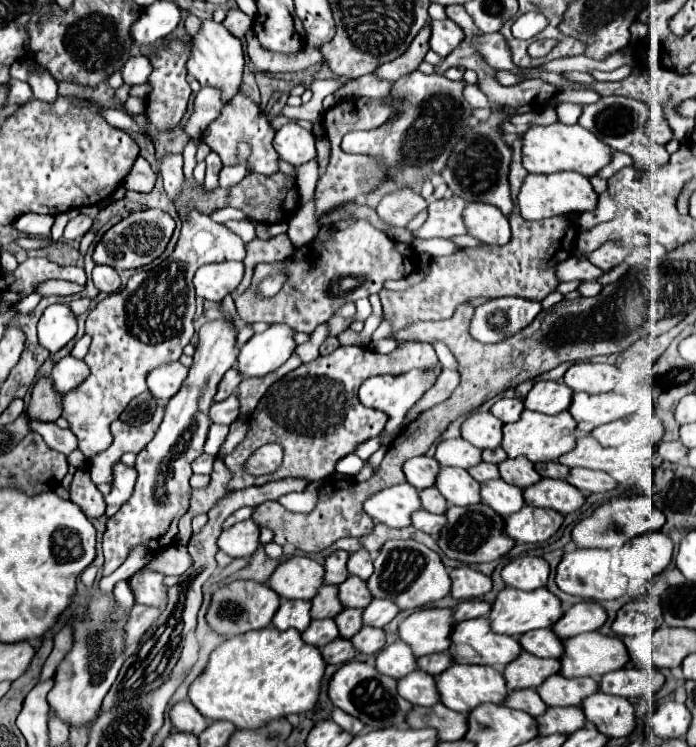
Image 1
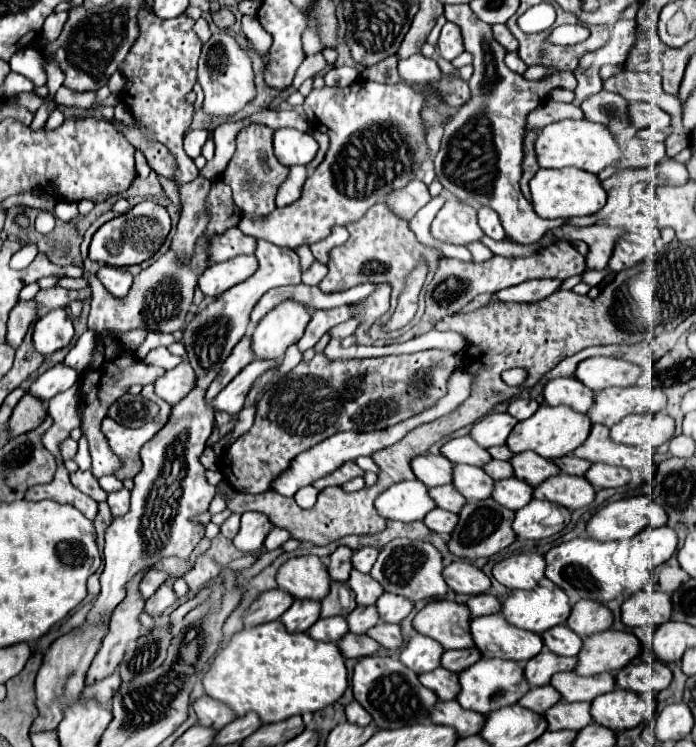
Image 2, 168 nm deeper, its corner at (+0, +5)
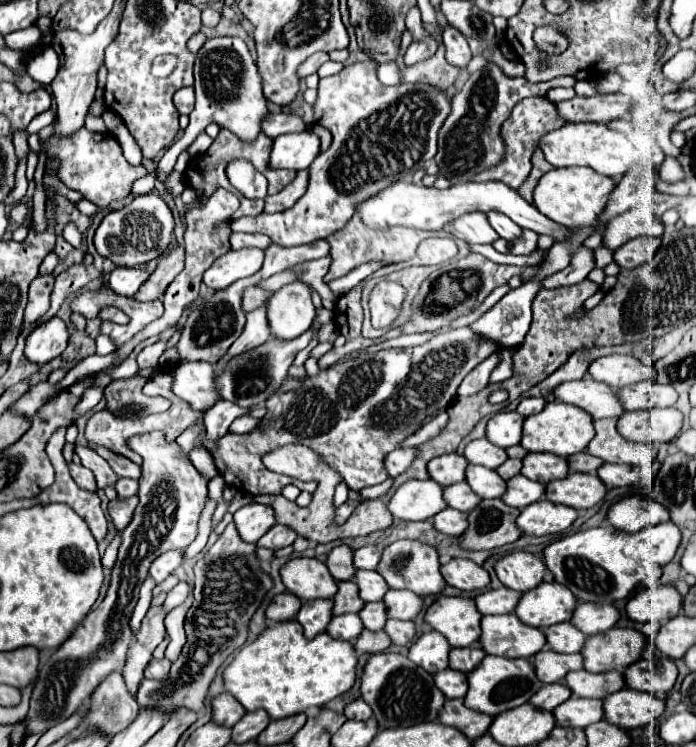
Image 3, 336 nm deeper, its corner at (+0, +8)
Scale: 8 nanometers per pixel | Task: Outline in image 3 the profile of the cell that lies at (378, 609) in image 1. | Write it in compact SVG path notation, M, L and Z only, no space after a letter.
M388 590L384 596L388 618L414 620L422 610L422 598L412 590Z

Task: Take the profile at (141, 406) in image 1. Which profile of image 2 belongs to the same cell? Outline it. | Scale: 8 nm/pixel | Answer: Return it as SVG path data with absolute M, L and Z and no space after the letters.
M122 395L120 401L116 401L108 409L108 417L112 417L116 423L126 427L142 427L150 419L154 419L158 413L158 405L144 399L142 395Z

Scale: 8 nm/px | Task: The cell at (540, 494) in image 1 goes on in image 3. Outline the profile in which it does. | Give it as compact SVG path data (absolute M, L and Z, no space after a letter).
M572 472L568 478L546 484L546 498L570 508L592 508L606 496L608 488L596 474Z

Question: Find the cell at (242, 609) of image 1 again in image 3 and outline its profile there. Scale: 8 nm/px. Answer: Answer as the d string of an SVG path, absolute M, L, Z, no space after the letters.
M284 592L284 594L278 594L274 596L272 604L268 606L266 610L266 618L270 620L276 620L276 622L282 622L282 620L292 620L298 610L302 606L302 600L290 592Z

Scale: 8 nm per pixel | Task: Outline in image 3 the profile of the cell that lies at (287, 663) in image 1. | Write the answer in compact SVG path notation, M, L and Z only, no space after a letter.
M296 620L266 628L254 642L246 644L224 670L226 690L248 710L264 708L272 720L294 716L310 706L322 708L326 702L348 692L356 682L356 652L346 640L336 640L326 632L306 640Z

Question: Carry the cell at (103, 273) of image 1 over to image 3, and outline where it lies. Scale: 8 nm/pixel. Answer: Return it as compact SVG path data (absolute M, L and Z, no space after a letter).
M116 268L110 274L110 288L122 296L134 296L138 288L148 280L150 272L146 268Z

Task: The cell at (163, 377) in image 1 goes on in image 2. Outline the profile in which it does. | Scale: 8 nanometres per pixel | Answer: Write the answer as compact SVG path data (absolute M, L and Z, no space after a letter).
M186 359L154 381L156 395L168 401L170 405L178 403L192 387L194 387L194 371Z

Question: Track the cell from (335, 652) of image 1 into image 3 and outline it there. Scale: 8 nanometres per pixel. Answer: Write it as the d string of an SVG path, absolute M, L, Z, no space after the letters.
M364 630L356 642L354 642L354 648L358 654L376 654L376 652L384 652L388 646L390 646L390 638L384 630L380 632L372 632L372 630Z

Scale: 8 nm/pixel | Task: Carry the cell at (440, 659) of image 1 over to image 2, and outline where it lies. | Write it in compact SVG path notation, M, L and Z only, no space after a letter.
M474 647L444 651L442 653L442 667L452 671L452 673L460 673L462 669L474 665L478 659L480 659L480 655L478 655L478 651Z

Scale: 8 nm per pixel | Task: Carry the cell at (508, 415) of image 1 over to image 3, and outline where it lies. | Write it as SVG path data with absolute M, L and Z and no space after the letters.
M524 398L524 400L518 404L516 412L522 414L522 416L532 416L532 414L538 414L544 406L546 406L544 398Z

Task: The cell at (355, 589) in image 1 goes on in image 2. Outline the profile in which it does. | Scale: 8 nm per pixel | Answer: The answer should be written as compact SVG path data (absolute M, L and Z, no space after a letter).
M360 571L350 573L348 585L352 587L358 605L374 605L376 599L384 593L382 585L378 585L370 575L364 575Z

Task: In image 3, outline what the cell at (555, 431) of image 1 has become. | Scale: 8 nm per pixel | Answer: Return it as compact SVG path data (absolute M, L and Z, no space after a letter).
M548 402L542 412L528 416L524 422L524 434L522 434L522 446L528 452L552 452L556 456L568 458L572 454L584 452L590 440L594 438L594 426L590 414L586 414L582 408L574 404L564 402Z

